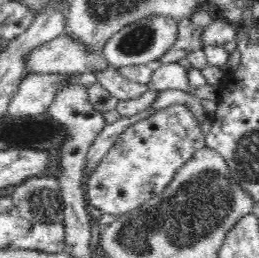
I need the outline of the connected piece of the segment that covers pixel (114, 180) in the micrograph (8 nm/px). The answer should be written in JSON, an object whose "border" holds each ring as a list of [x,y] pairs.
{"border":[[[176,103],[156,110],[118,136],[87,181],[87,202],[102,214],[120,218],[163,193],[178,169],[204,146],[205,135],[198,119],[186,105]]]}

